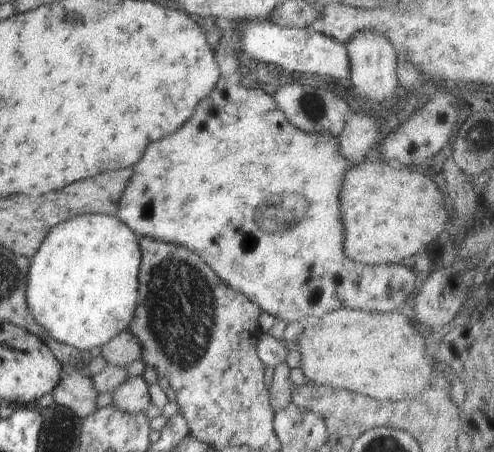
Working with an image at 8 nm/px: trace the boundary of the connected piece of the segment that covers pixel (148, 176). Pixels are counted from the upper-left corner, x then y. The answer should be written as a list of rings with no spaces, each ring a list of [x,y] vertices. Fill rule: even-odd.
[[[236,20],[236,21],[232,21],[232,22],[227,22],[227,23],[224,23],[224,22],[223,22],[223,21],[218,21],[218,22],[220,22],[220,26],[228,26],[228,28],[226,28],[226,30],[224,30],[224,28],[222,28],[222,32],[220,32],[220,34],[222,34],[222,36],[219,36],[219,38],[220,38],[220,40],[219,40],[219,47],[218,47],[218,48],[217,48],[217,51],[216,51],[216,52],[215,52],[215,57],[216,57],[216,60],[218,60],[218,62],[217,62],[217,63],[218,63],[218,66],[219,66],[219,69],[220,69],[220,76],[219,76],[219,79],[218,79],[218,82],[217,82],[217,83],[216,83],[216,86],[215,86],[215,89],[214,89],[214,90],[213,90],[213,91],[212,91],[212,92],[211,92],[211,93],[210,93],[210,96],[208,96],[208,98],[206,98],[206,100],[202,100],[202,104],[200,104],[200,106],[198,106],[198,112],[194,112],[194,116],[192,116],[192,118],[190,118],[190,120],[188,120],[188,122],[186,122],[186,124],[184,124],[184,126],[182,126],[182,128],[180,128],[180,130],[178,130],[178,132],[174,132],[174,134],[170,134],[170,136],[166,136],[166,138],[162,138],[162,140],[158,140],[158,142],[154,142],[154,144],[150,144],[150,146],[148,146],[148,148],[146,148],[146,152],[144,152],[144,156],[142,156],[142,160],[140,160],[140,162],[137,162],[137,163],[136,163],[136,164],[135,164],[135,165],[134,165],[134,174],[133,174],[133,175],[132,175],[132,176],[131,176],[131,179],[130,179],[130,180],[129,180],[129,183],[128,183],[128,184],[127,184],[127,187],[126,187],[126,190],[125,190],[125,191],[124,191],[124,192],[123,192],[123,195],[122,195],[122,196],[121,196],[121,199],[120,199],[120,200],[119,200],[119,203],[118,203],[118,212],[117,212],[117,217],[118,217],[118,218],[119,218],[119,219],[120,219],[120,220],[121,220],[121,221],[122,221],[122,222],[124,222],[124,224],[126,224],[126,226],[128,226],[128,228],[130,228],[130,230],[131,230],[131,231],[132,231],[132,232],[133,232],[133,233],[134,233],[134,234],[135,234],[135,235],[137,235],[137,236],[138,236],[138,237],[139,237],[139,236],[147,236],[147,237],[150,237],[150,238],[153,238],[153,239],[154,239],[154,240],[159,240],[159,241],[162,241],[162,242],[165,242],[165,243],[172,243],[172,244],[177,244],[177,245],[182,245],[182,246],[185,246],[185,247],[186,247],[186,248],[189,248],[189,249],[190,249],[190,250],[191,250],[191,251],[192,251],[192,252],[194,252],[194,254],[195,254],[195,255],[198,255],[198,256],[199,256],[199,257],[200,257],[200,258],[201,258],[201,259],[202,259],[202,260],[203,260],[203,261],[204,261],[204,262],[206,262],[206,264],[208,264],[208,266],[210,266],[210,268],[211,268],[211,269],[212,269],[212,270],[213,270],[213,271],[214,271],[214,272],[215,272],[215,273],[216,273],[216,274],[217,274],[217,275],[218,275],[218,278],[221,278],[221,279],[222,279],[222,280],[223,280],[223,281],[224,281],[224,282],[225,282],[225,283],[226,283],[226,284],[227,284],[227,285],[228,285],[228,288],[232,288],[232,290],[236,290],[236,292],[240,292],[240,294],[242,294],[242,296],[246,296],[246,300],[250,300],[250,302],[252,302],[252,304],[254,304],[254,305],[256,305],[256,306],[258,306],[258,308],[260,308],[260,310],[261,310],[261,311],[262,311],[262,312],[263,312],[263,311],[264,311],[264,312],[267,312],[267,313],[268,313],[268,314],[270,314],[270,315],[272,315],[272,316],[273,316],[273,317],[274,317],[274,318],[278,318],[278,319],[280,319],[280,320],[283,320],[283,321],[284,321],[284,322],[286,322],[286,323],[287,323],[287,324],[289,324],[289,323],[293,323],[293,322],[299,322],[299,323],[300,323],[300,322],[301,322],[301,323],[304,323],[304,321],[305,321],[305,320],[308,320],[308,319],[310,319],[310,318],[315,318],[315,317],[317,317],[317,318],[321,318],[321,317],[322,317],[322,316],[325,316],[325,315],[326,315],[326,314],[327,314],[327,313],[328,313],[328,312],[333,312],[333,311],[336,311],[336,310],[339,310],[339,309],[342,309],[342,308],[350,308],[350,309],[354,309],[354,310],[364,310],[364,312],[380,312],[380,313],[386,313],[386,312],[391,312],[391,311],[397,311],[397,310],[399,310],[399,311],[401,311],[401,309],[402,309],[402,308],[403,308],[403,307],[404,307],[404,304],[405,304],[405,303],[406,303],[406,301],[408,301],[408,300],[410,300],[410,299],[412,299],[412,298],[413,298],[413,296],[414,296],[414,295],[415,295],[415,293],[416,293],[416,292],[417,292],[417,291],[418,291],[418,286],[419,286],[419,282],[418,282],[418,281],[419,281],[419,280],[418,280],[418,279],[416,279],[416,277],[417,277],[417,276],[416,276],[416,273],[414,273],[414,270],[411,270],[411,269],[409,269],[409,268],[408,268],[408,267],[406,267],[406,265],[404,265],[404,264],[403,264],[403,263],[398,263],[398,264],[394,264],[394,263],[392,263],[392,264],[385,264],[385,265],[365,265],[365,264],[360,264],[360,263],[357,263],[357,262],[354,262],[354,261],[353,261],[353,260],[350,260],[350,257],[349,257],[349,256],[346,256],[346,253],[345,253],[345,246],[344,246],[344,243],[343,243],[343,242],[344,242],[344,235],[345,235],[345,226],[344,226],[344,225],[343,225],[343,222],[342,222],[342,207],[341,207],[341,190],[342,190],[342,185],[343,185],[343,183],[344,183],[344,182],[345,182],[345,176],[346,176],[346,173],[347,173],[347,172],[348,172],[348,171],[349,171],[349,166],[352,166],[352,165],[350,165],[350,164],[349,164],[349,160],[346,160],[346,157],[345,157],[345,156],[344,156],[344,155],[343,155],[343,154],[342,154],[342,151],[341,151],[341,144],[340,144],[340,143],[339,143],[339,138],[338,138],[338,136],[336,136],[336,137],[333,137],[333,136],[332,136],[332,135],[329,135],[329,134],[328,134],[328,133],[307,133],[307,132],[306,132],[306,131],[303,131],[303,130],[302,130],[302,129],[299,129],[299,128],[296,128],[296,127],[295,127],[295,126],[294,126],[294,125],[293,125],[293,124],[290,124],[290,121],[289,121],[289,120],[288,120],[288,119],[287,119],[287,118],[286,118],[286,115],[285,115],[285,112],[282,112],[282,109],[281,109],[281,108],[280,108],[280,107],[279,107],[279,106],[278,106],[278,105],[277,105],[277,104],[276,104],[276,101],[275,101],[275,100],[274,100],[274,99],[273,99],[273,96],[272,96],[272,95],[270,95],[270,94],[269,94],[269,93],[266,93],[266,92],[264,92],[264,90],[260,90],[260,89],[258,89],[258,90],[256,90],[256,89],[249,89],[249,88],[247,88],[247,87],[244,87],[244,86],[243,86],[243,85],[240,85],[240,78],[241,78],[241,75],[240,75],[240,70],[239,70],[239,68],[240,68],[240,59],[238,59],[238,57],[239,57],[239,56],[238,56],[238,52],[240,52],[240,51],[241,51],[241,42],[240,42],[240,39],[239,39],[239,35],[240,35],[240,34],[241,34],[241,32],[240,32],[240,31],[237,31],[237,25],[238,25],[238,24],[239,24],[239,22],[238,22],[238,20]],[[280,206],[282,206],[282,207],[283,207],[283,208],[284,208],[284,209],[285,209],[285,210],[287,210],[287,209],[289,209],[289,210],[290,210],[290,212],[291,212],[291,218],[290,218],[290,220],[289,220],[289,222],[288,222],[288,225],[285,225],[285,226],[280,226],[280,224],[282,224],[282,222],[272,222],[272,221],[270,221],[270,217],[272,217],[272,216],[273,216],[273,214],[274,214],[274,212],[277,212],[277,209],[274,209],[274,208],[275,208],[275,207],[280,207]]]

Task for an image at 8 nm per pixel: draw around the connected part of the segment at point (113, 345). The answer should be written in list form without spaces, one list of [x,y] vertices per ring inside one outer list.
[[[128,329],[101,348],[101,356],[110,366],[127,367],[133,362],[142,360],[142,346],[134,338],[134,334],[128,332]]]

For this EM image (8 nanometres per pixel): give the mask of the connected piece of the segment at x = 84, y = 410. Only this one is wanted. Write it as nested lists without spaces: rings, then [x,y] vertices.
[[[61,372],[60,381],[50,394],[54,402],[66,406],[82,419],[97,410],[96,398],[99,394],[94,390],[94,386],[85,373],[64,374]]]

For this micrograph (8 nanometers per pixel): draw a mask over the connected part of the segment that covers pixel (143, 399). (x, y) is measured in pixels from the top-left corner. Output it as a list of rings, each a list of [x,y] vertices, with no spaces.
[[[131,376],[114,390],[112,406],[124,414],[147,414],[150,397],[149,385],[141,376]]]

